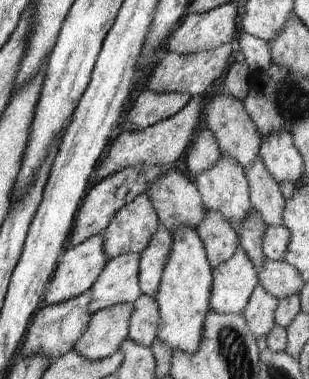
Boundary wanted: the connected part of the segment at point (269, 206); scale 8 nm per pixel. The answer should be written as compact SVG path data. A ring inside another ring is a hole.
M259 157L247 167L245 174L249 183L251 207L259 213L266 226L283 225L285 198L280 191L280 184L270 176Z

